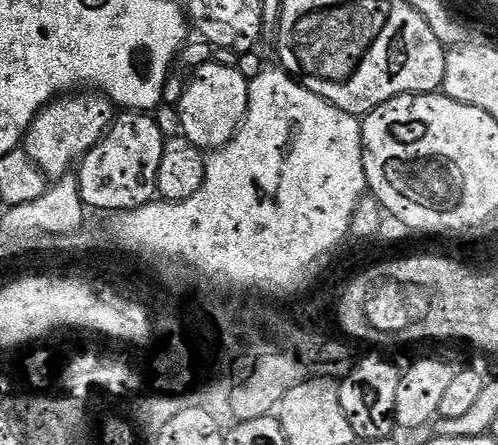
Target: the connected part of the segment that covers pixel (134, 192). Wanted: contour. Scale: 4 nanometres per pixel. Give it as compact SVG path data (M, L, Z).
M121 111L105 133L105 137L90 153L85 154L79 162L78 187L81 198L90 210L111 211L121 209L128 211L149 204L157 197L157 176L159 175L159 159L163 159L163 147L166 134L161 134L161 125L145 111Z

